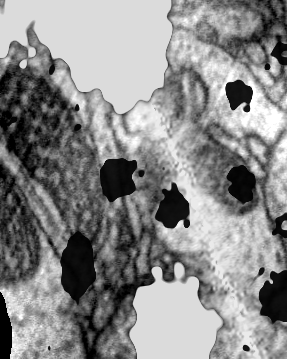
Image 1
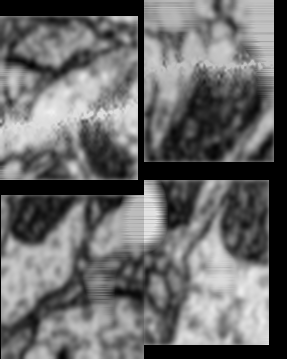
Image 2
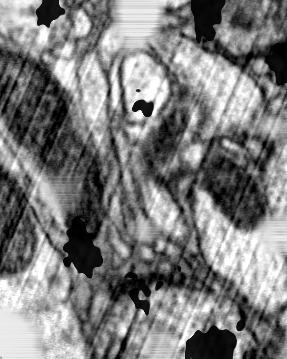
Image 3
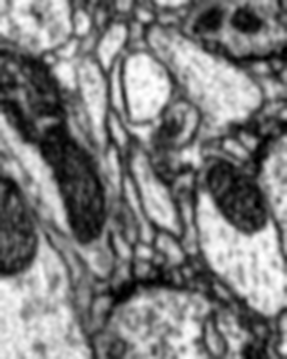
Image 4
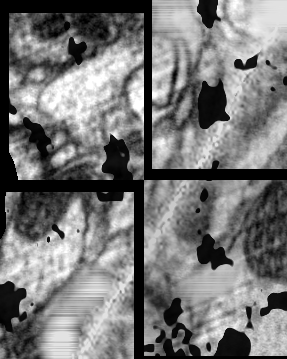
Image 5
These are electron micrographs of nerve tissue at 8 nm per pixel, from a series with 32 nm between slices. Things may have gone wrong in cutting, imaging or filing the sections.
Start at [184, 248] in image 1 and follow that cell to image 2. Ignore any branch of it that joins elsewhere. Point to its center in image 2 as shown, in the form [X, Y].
[108, 238]

